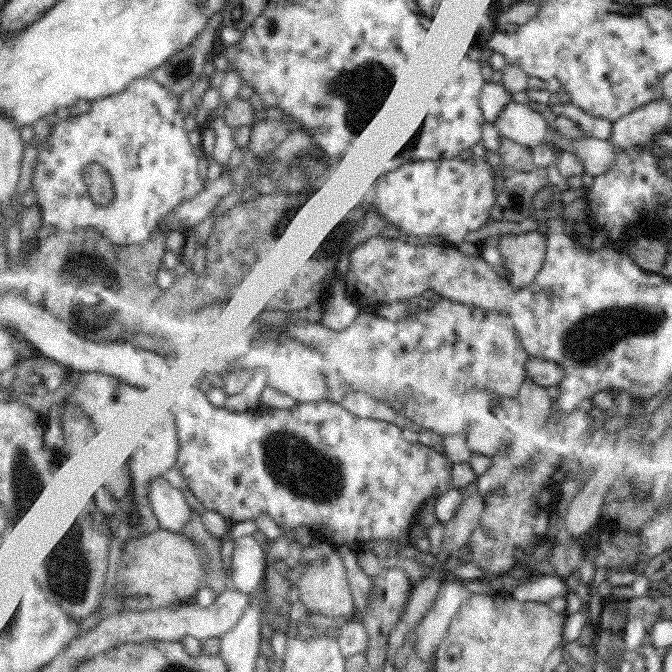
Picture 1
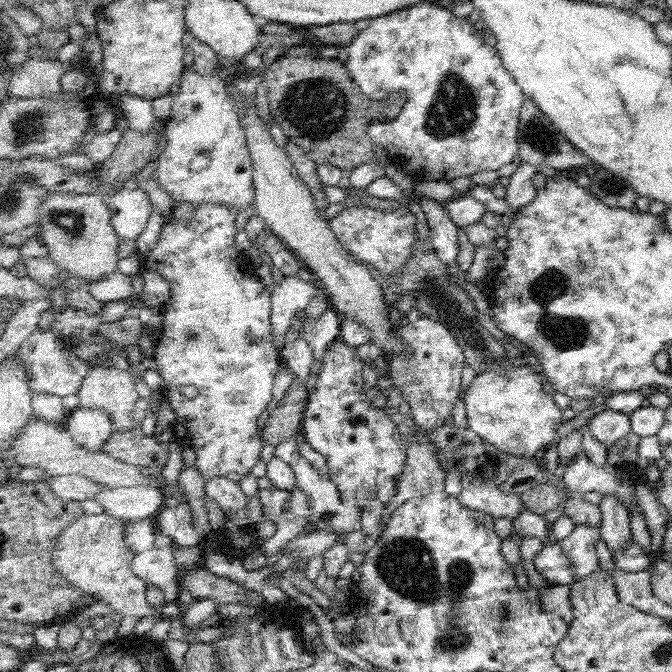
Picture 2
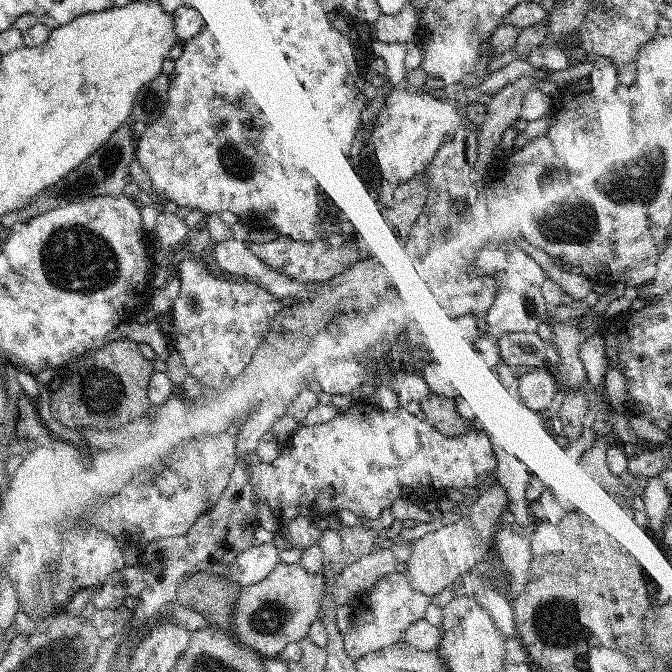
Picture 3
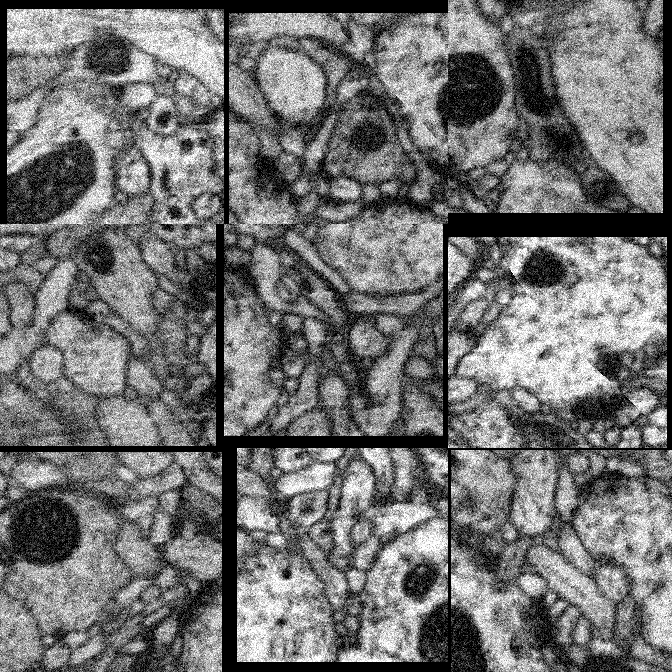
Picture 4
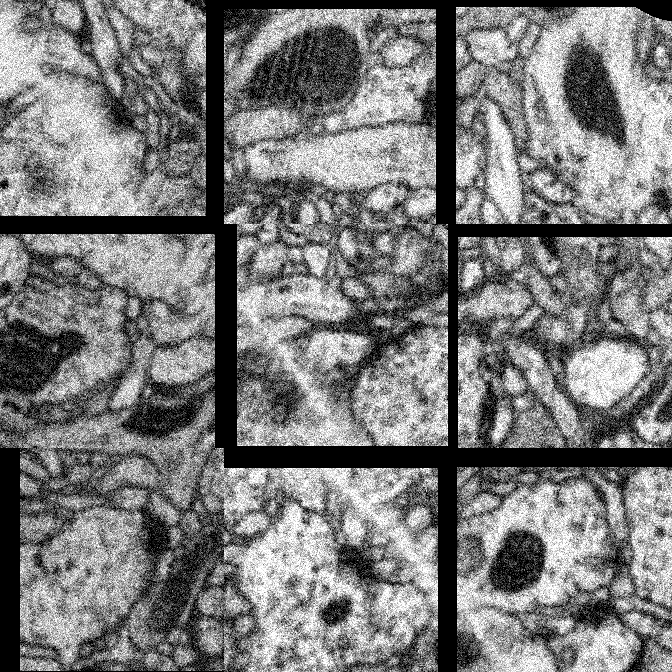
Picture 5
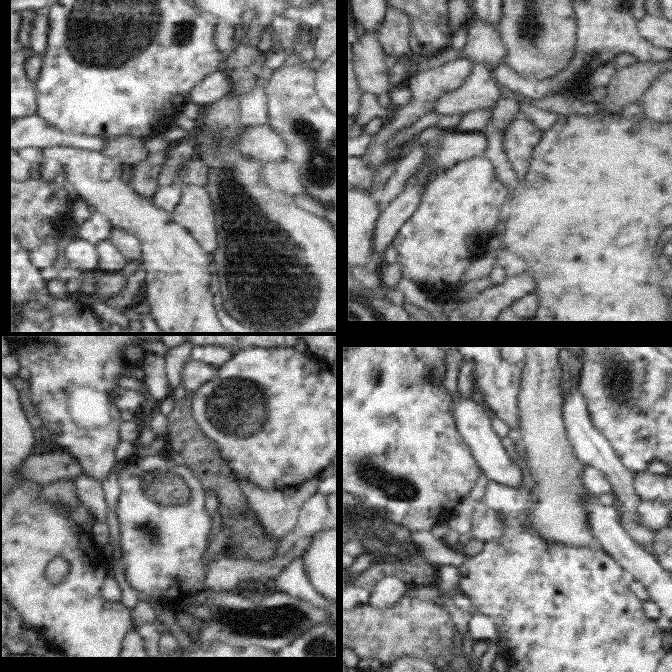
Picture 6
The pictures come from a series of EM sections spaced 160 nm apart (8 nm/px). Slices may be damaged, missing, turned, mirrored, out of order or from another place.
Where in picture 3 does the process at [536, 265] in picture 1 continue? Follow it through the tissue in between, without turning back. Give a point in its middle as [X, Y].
[501, 113]

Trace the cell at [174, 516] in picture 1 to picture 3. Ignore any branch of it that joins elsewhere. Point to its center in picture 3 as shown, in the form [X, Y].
[254, 562]

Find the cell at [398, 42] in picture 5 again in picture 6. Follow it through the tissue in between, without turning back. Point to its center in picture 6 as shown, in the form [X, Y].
[659, 31]

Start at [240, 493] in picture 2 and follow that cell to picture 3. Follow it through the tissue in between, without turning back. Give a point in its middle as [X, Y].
[538, 388]

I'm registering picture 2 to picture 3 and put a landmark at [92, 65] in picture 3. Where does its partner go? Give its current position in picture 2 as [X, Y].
[652, 131]

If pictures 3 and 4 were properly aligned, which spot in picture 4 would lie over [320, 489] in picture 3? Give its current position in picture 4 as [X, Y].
[208, 307]

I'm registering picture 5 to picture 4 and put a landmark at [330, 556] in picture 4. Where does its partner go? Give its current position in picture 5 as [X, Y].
[133, 259]

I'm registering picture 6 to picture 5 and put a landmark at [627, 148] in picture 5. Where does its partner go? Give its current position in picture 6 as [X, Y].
[584, 235]

